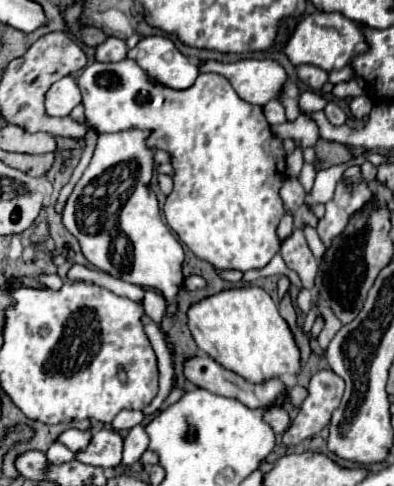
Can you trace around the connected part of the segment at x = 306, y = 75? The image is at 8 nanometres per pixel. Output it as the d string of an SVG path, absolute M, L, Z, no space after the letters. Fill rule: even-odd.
M304 64L304 66L298 66L296 68L296 74L298 78L308 84L312 90L320 90L322 84L328 82L328 72L318 68L318 66L310 66L310 64Z

